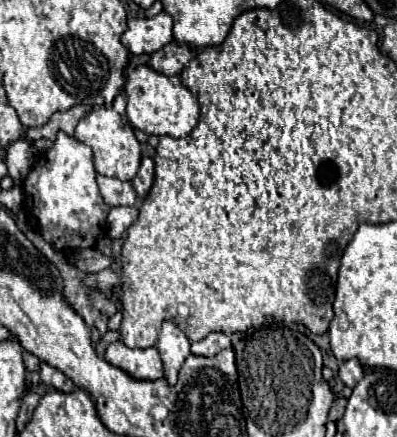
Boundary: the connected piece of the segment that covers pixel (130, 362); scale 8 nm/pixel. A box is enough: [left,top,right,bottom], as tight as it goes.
[106,342,164,380]

